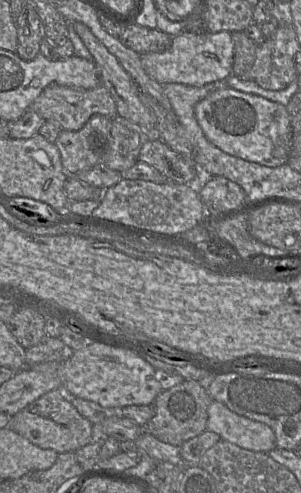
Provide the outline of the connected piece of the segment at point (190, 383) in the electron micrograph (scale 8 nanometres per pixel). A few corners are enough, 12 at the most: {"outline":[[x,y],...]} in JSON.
{"outline":[[196,380],[163,390],[144,432],[180,447],[207,430]]}

